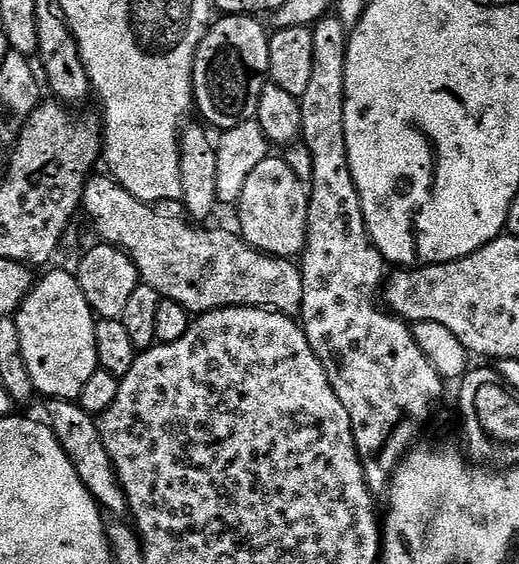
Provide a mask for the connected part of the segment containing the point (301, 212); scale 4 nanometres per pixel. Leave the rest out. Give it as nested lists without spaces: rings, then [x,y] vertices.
[[[268,157],[252,169],[236,204],[238,227],[246,244],[276,259],[293,260],[306,249],[310,196],[307,184],[296,177],[285,158]]]

